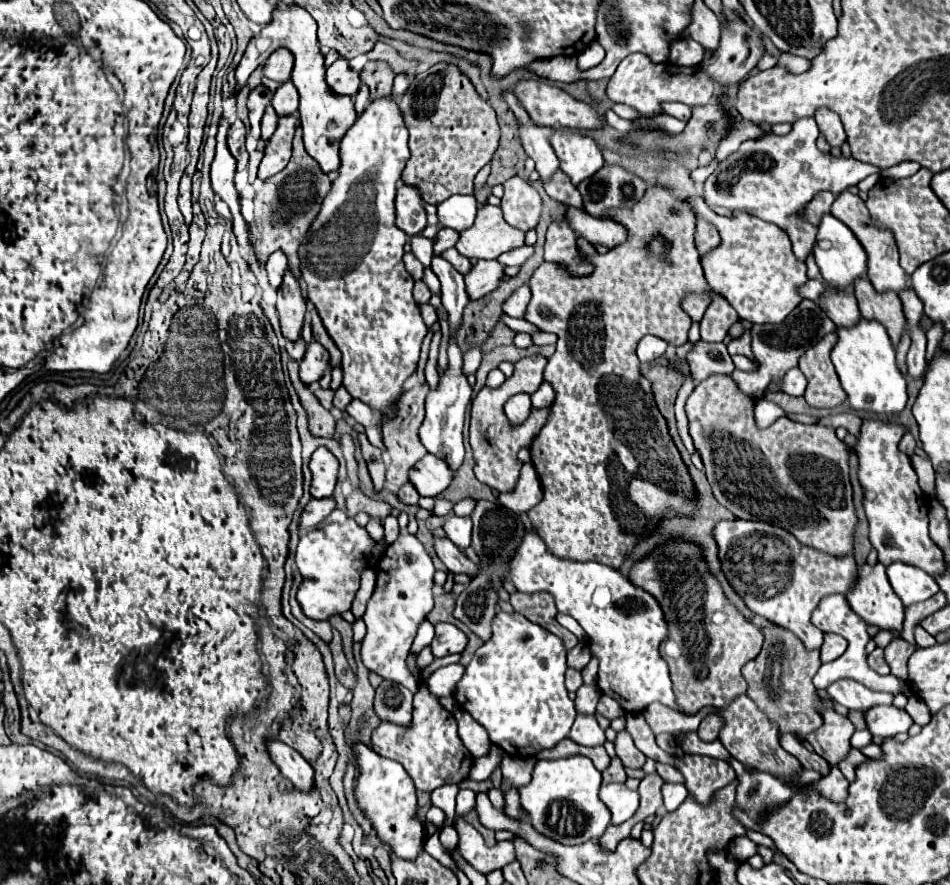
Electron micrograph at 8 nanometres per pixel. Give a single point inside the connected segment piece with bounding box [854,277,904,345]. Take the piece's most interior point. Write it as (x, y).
(885, 307)

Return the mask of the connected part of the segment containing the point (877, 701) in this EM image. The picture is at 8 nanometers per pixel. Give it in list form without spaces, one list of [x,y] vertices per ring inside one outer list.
[[[836,681],[836,685],[826,689],[826,693],[832,697],[832,701],[844,705],[846,709],[858,711],[868,711],[876,705],[892,705],[894,699],[892,693],[876,693],[856,681]]]

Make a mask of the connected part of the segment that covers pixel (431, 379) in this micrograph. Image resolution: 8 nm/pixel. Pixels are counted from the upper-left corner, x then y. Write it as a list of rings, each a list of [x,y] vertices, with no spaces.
[[[441,331],[436,332],[430,344],[428,360],[425,366],[425,378],[426,382],[430,388],[436,387],[439,383],[439,372],[436,369],[438,354],[439,354],[439,346],[442,338]]]

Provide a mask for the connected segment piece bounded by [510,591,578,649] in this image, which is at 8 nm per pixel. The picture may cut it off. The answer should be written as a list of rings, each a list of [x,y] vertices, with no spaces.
[[[516,591],[516,593],[510,595],[510,603],[512,603],[514,611],[526,615],[534,623],[542,625],[544,629],[548,629],[550,633],[560,637],[566,649],[572,649],[572,647],[578,645],[578,639],[556,621],[558,611],[556,611],[556,605],[554,605],[554,597],[550,593],[540,591],[540,593],[530,593],[528,595],[528,593]]]

